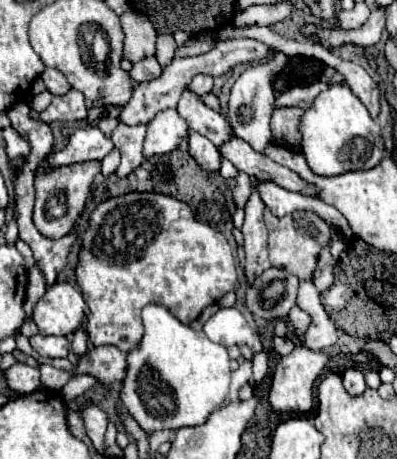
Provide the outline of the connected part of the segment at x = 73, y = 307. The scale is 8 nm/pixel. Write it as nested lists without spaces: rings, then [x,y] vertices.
[[[57,282],[33,310],[33,322],[41,336],[67,336],[75,332],[85,318],[85,300],[79,290],[67,282]]]

